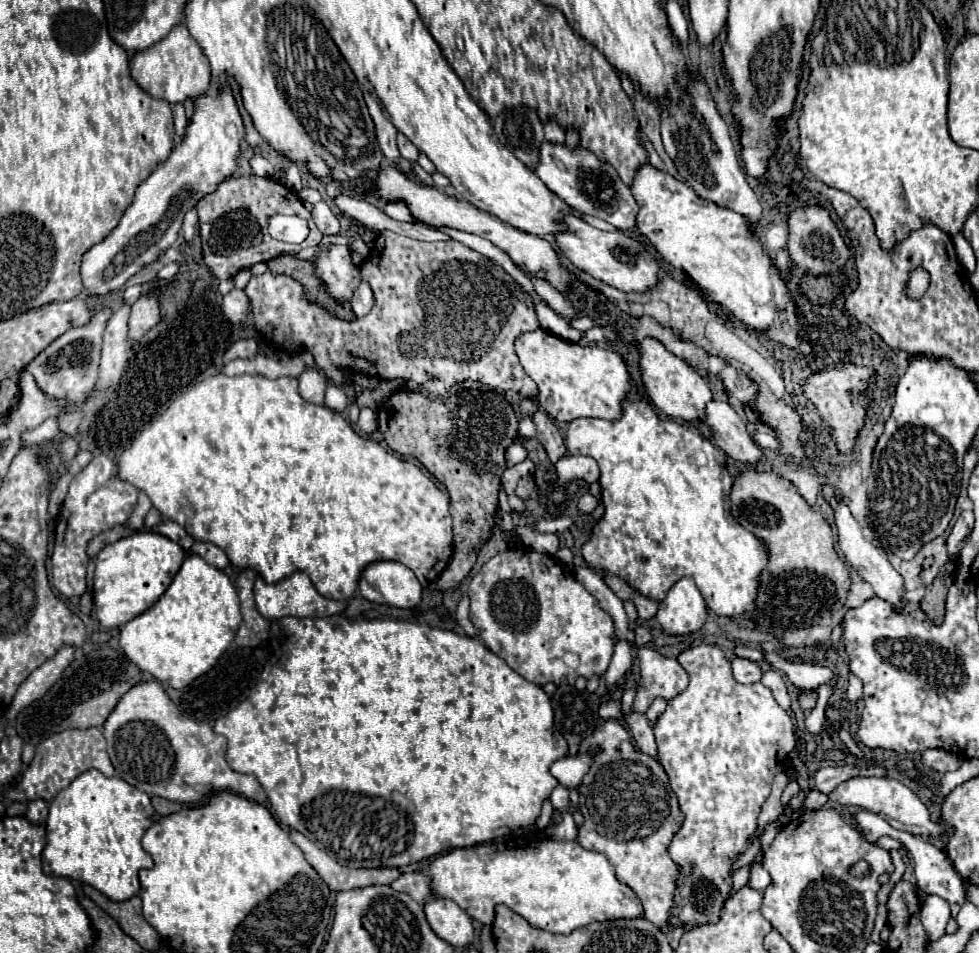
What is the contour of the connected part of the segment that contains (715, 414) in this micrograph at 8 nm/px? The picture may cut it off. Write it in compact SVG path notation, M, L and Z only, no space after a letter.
M711 401L705 411L705 425L713 433L717 447L723 449L731 459L741 461L747 467L765 459L763 449L753 441L743 419L729 403Z

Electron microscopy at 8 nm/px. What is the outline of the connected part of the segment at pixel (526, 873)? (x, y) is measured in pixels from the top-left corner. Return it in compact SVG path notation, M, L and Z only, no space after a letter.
M519 839L513 845L487 843L469 849L453 849L433 859L427 865L427 875L431 879L433 899L455 901L463 911L467 911L471 919L479 921L481 925L493 925L497 905L507 905L511 911L519 913L531 927L559 935L569 935L593 921L641 917L643 913L639 897L625 883L617 881L615 867L607 861L607 857L597 851L583 849L577 841Z

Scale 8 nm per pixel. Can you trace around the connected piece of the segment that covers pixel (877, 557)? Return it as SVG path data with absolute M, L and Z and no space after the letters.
M829 485L823 487L823 495L825 495L825 497L831 501L831 505L835 507L835 523L837 523L837 531L839 531L839 547L841 547L841 551L845 553L845 559L847 559L847 561L851 563L851 567L873 587L873 591L875 591L877 597L889 601L891 607L893 607L893 611L895 611L895 613L901 613L903 607L905 607L905 585L903 585L903 577L891 567L891 563L887 561L887 555L883 555L879 549L875 549L875 547L863 537L863 533L861 533L857 521L853 519L849 507L833 497L833 489L831 489Z

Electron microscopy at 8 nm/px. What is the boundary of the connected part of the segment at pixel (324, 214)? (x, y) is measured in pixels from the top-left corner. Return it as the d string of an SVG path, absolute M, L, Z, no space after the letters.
M325 201L313 205L313 221L323 235L337 235L339 233L339 219L333 215Z

